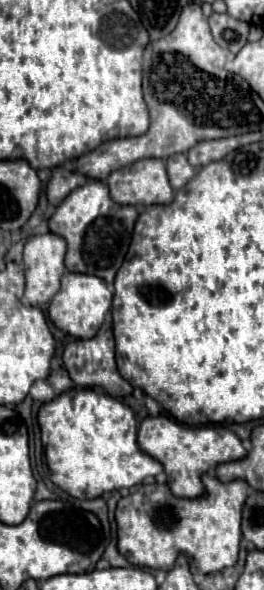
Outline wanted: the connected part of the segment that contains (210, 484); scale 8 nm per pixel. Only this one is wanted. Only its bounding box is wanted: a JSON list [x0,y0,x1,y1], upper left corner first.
[116,474,248,574]

